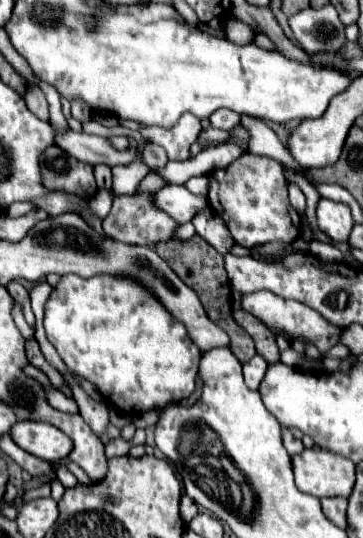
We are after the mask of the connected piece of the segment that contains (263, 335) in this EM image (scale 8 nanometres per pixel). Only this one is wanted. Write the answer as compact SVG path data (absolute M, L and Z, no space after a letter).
M233 310L233 318L237 320L239 326L243 326L251 334L251 338L255 340L257 352L269 364L277 364L279 362L279 348L275 342L275 334L271 330L267 330L267 326L263 326L263 322L259 322L255 316L247 314L245 310Z

